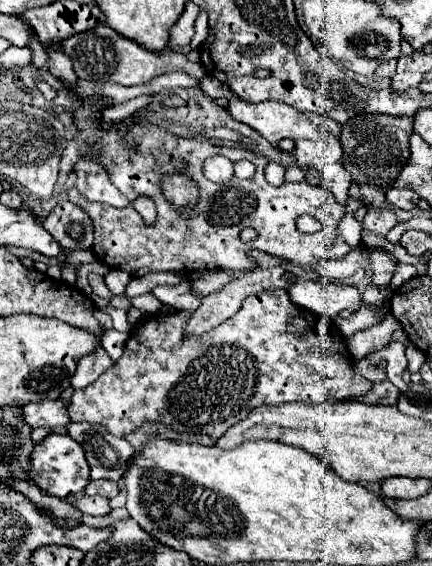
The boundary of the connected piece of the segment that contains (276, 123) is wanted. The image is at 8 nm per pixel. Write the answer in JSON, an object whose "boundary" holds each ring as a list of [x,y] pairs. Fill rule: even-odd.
{"boundary":[[[205,76],[200,81],[202,90],[212,98],[226,98],[228,100],[228,113],[232,115],[232,119],[246,123],[248,127],[252,127],[254,131],[258,131],[262,137],[266,137],[272,145],[278,145],[280,139],[290,137],[290,139],[312,139],[312,141],[320,141],[326,135],[340,135],[340,123],[324,117],[324,115],[314,115],[314,113],[304,113],[298,111],[286,103],[278,103],[278,101],[266,101],[266,103],[248,103],[242,101],[225,83],[214,79],[214,77]]]}

